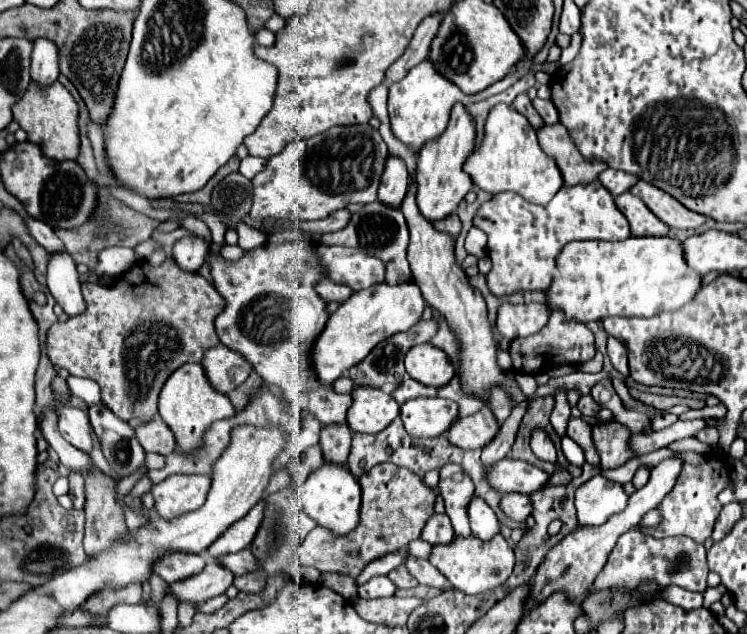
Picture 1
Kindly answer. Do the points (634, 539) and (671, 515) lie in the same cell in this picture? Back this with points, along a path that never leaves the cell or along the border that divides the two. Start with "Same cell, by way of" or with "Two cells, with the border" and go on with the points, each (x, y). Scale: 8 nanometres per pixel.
Two cells, with the border (644, 529), (645, 534), (658, 539), (686, 536), (698, 543), (704, 544)

